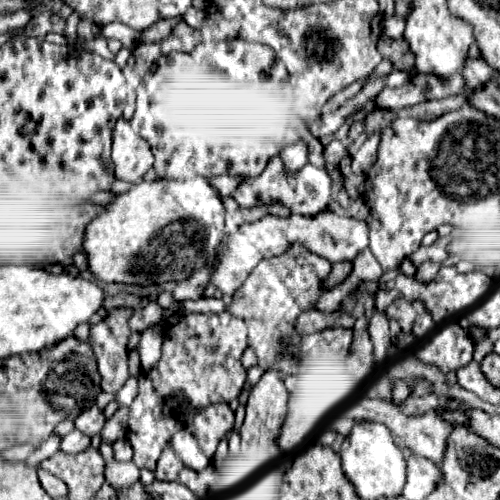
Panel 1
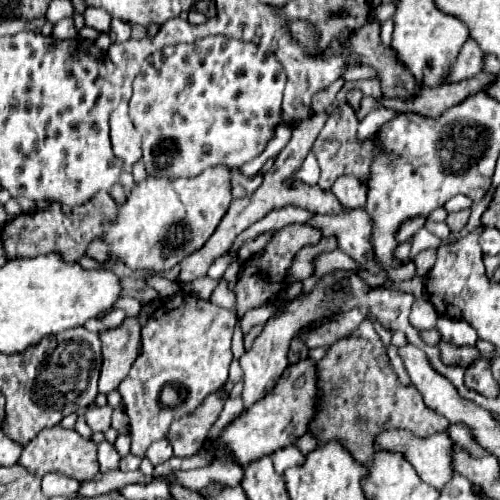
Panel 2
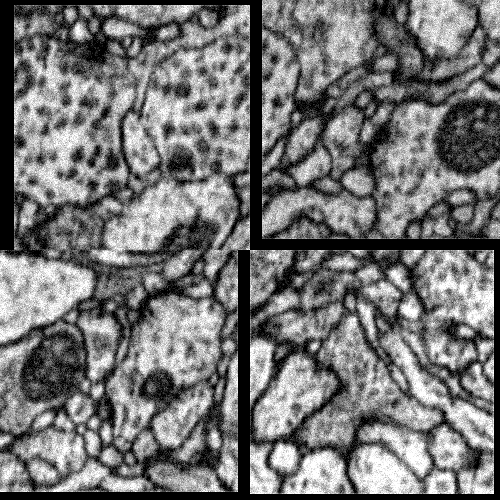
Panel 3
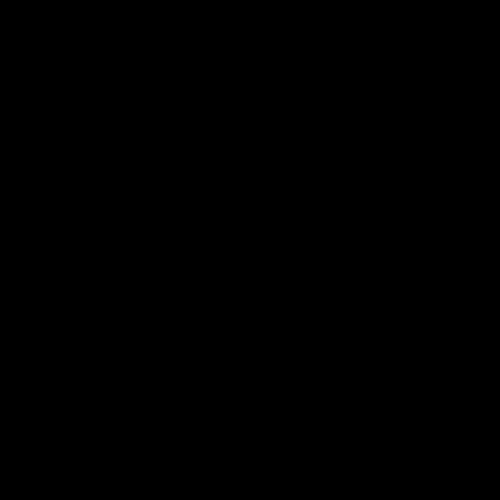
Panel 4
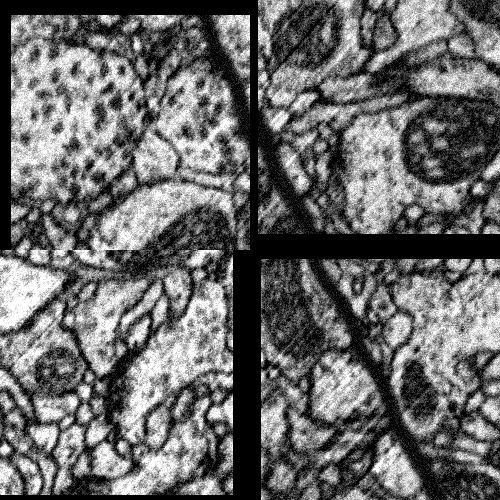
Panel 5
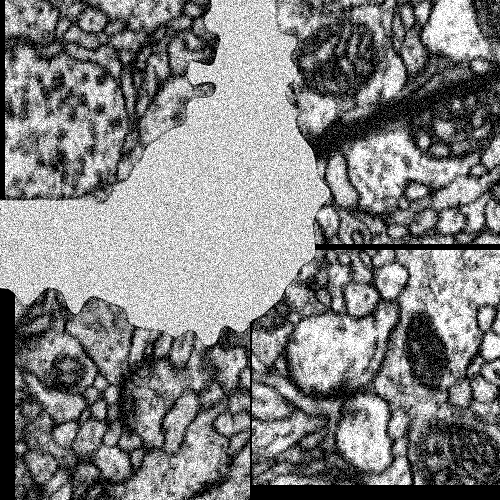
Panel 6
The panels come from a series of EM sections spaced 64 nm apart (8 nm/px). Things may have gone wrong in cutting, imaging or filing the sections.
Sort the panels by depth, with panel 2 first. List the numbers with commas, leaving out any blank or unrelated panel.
2, 3, 1, 5, 6

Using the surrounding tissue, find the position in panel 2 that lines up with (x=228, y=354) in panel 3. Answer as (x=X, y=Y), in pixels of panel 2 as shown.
(x=241, y=362)

